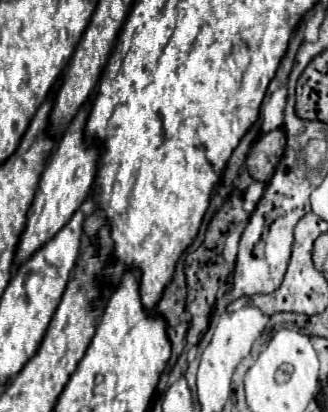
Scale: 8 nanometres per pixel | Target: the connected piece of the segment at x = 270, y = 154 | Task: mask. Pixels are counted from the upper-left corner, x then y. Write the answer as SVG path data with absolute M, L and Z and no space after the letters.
M281 127L259 137L247 153L249 175L261 183L269 183L269 179L273 177L273 171L283 155L283 149L285 149L285 133Z

